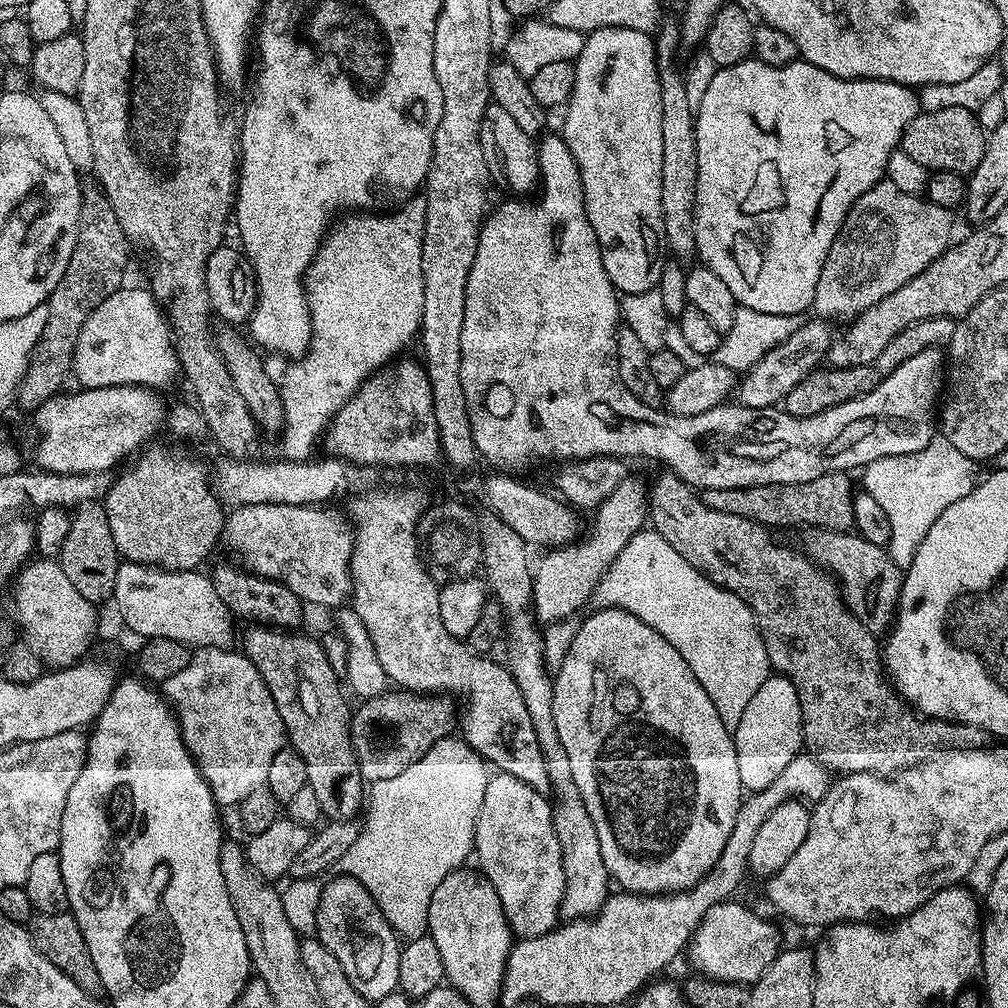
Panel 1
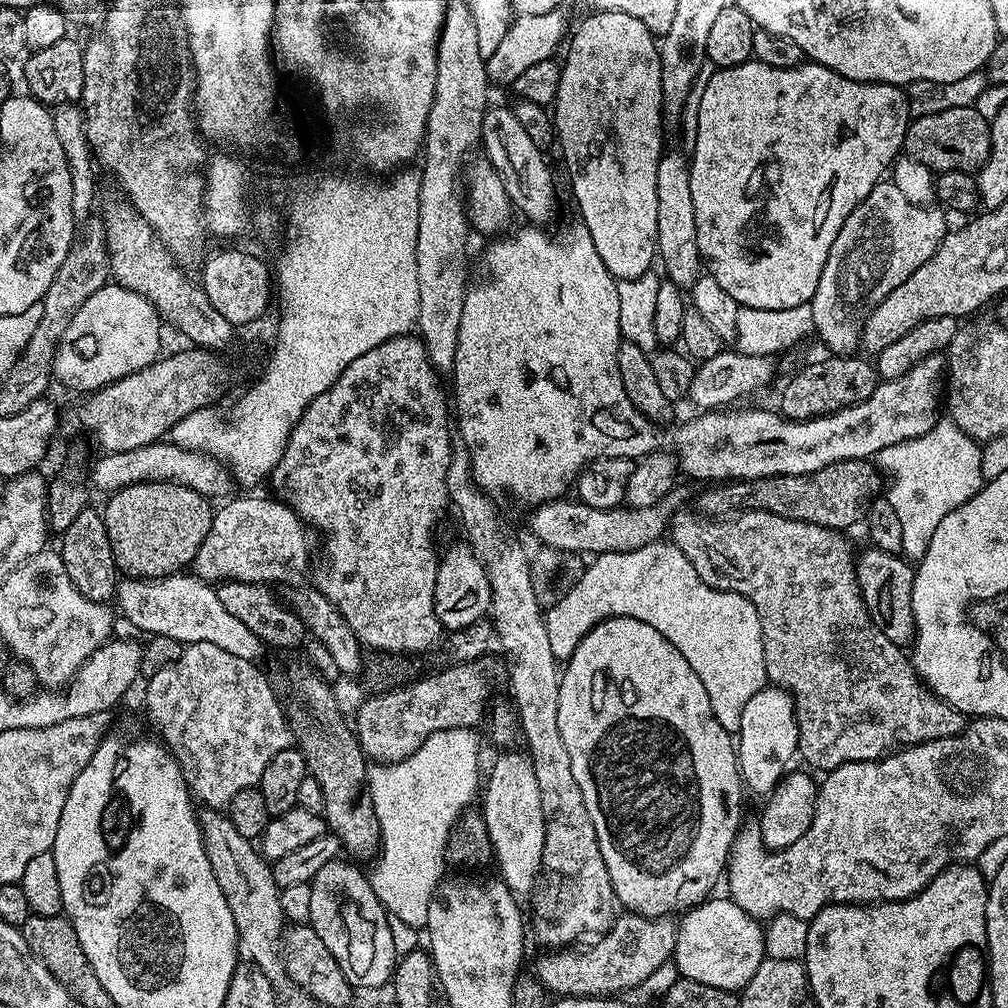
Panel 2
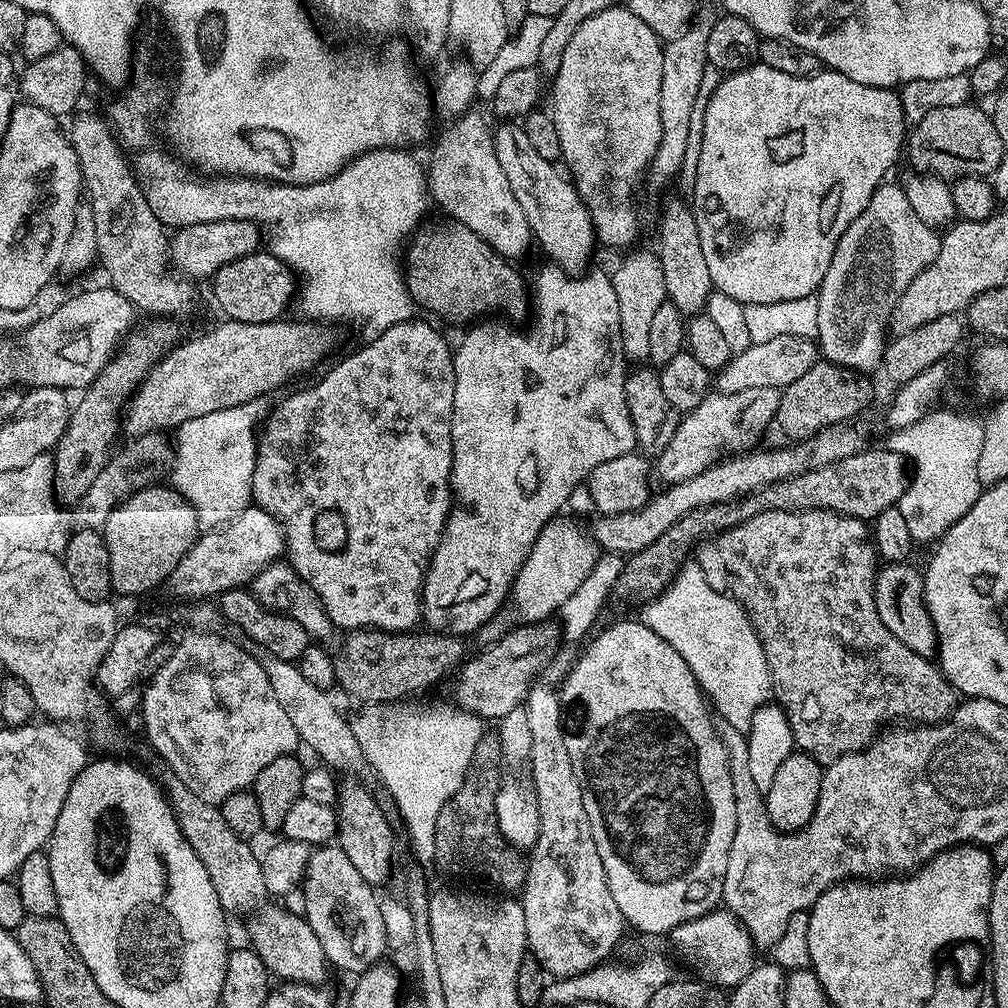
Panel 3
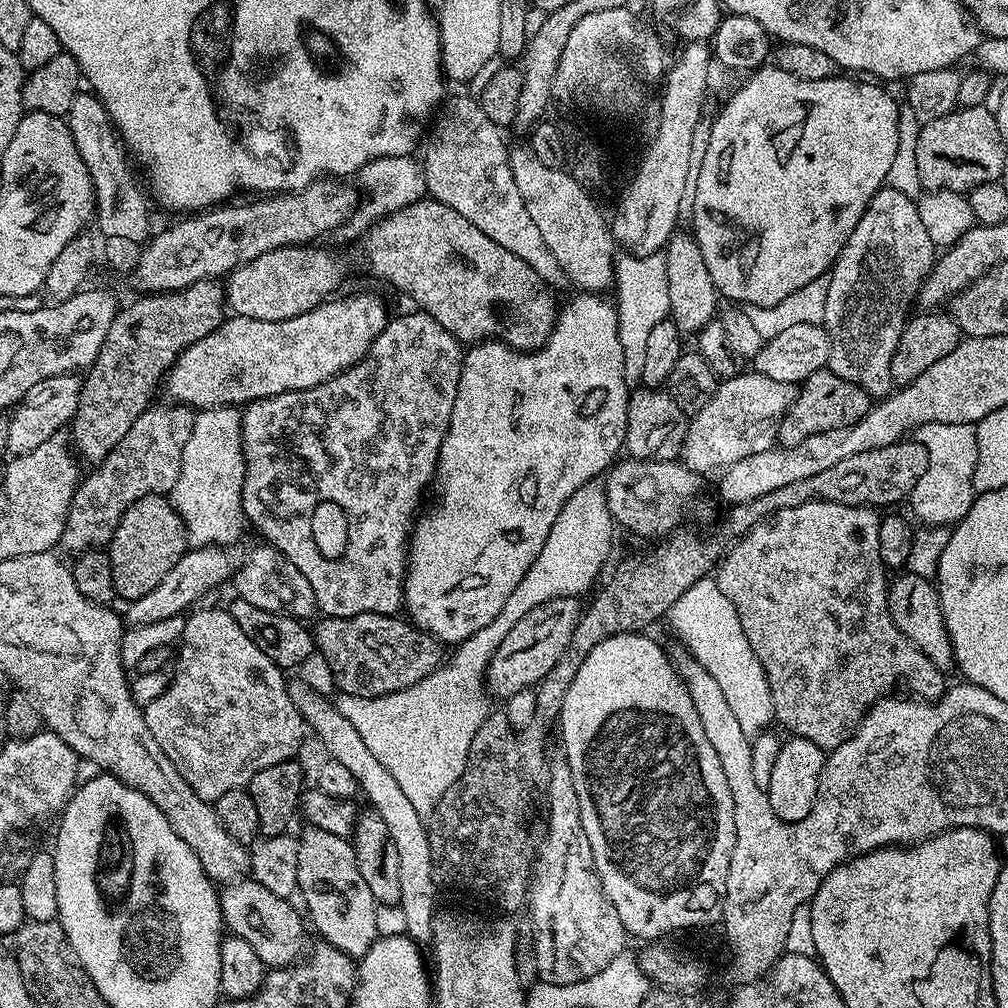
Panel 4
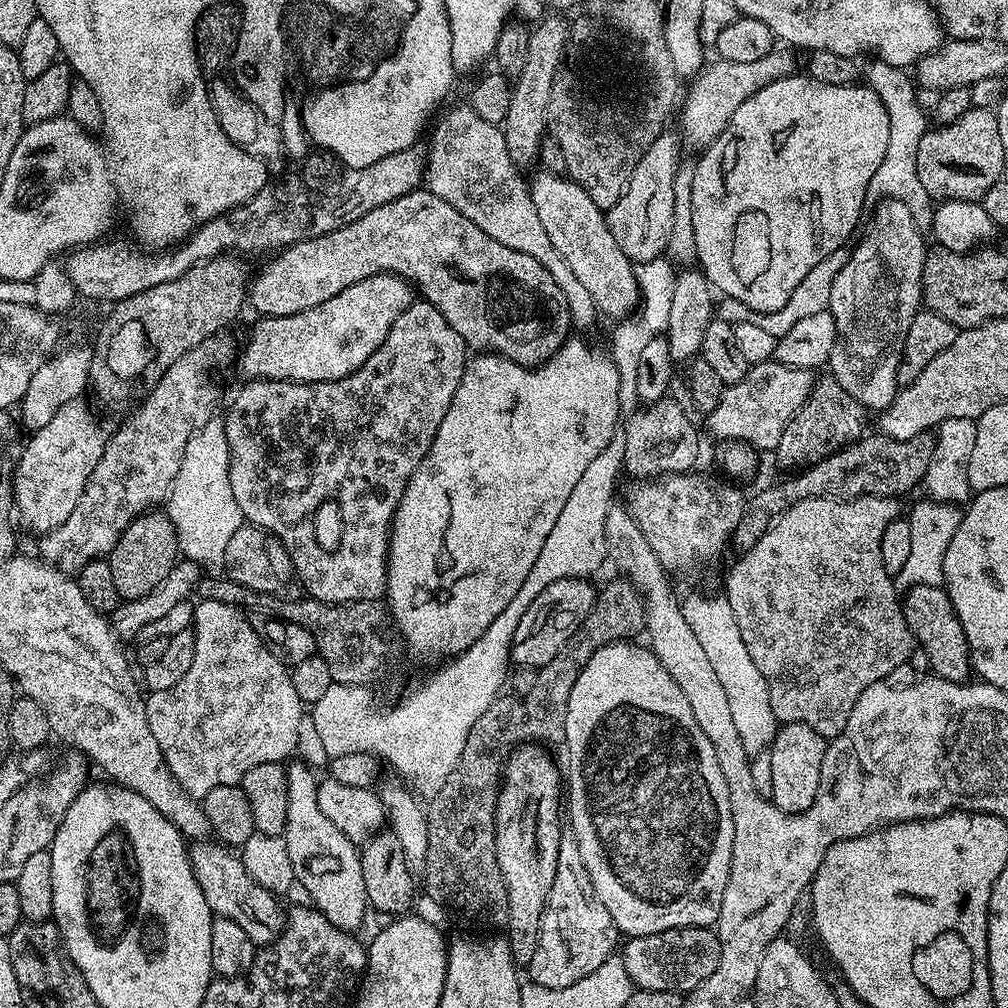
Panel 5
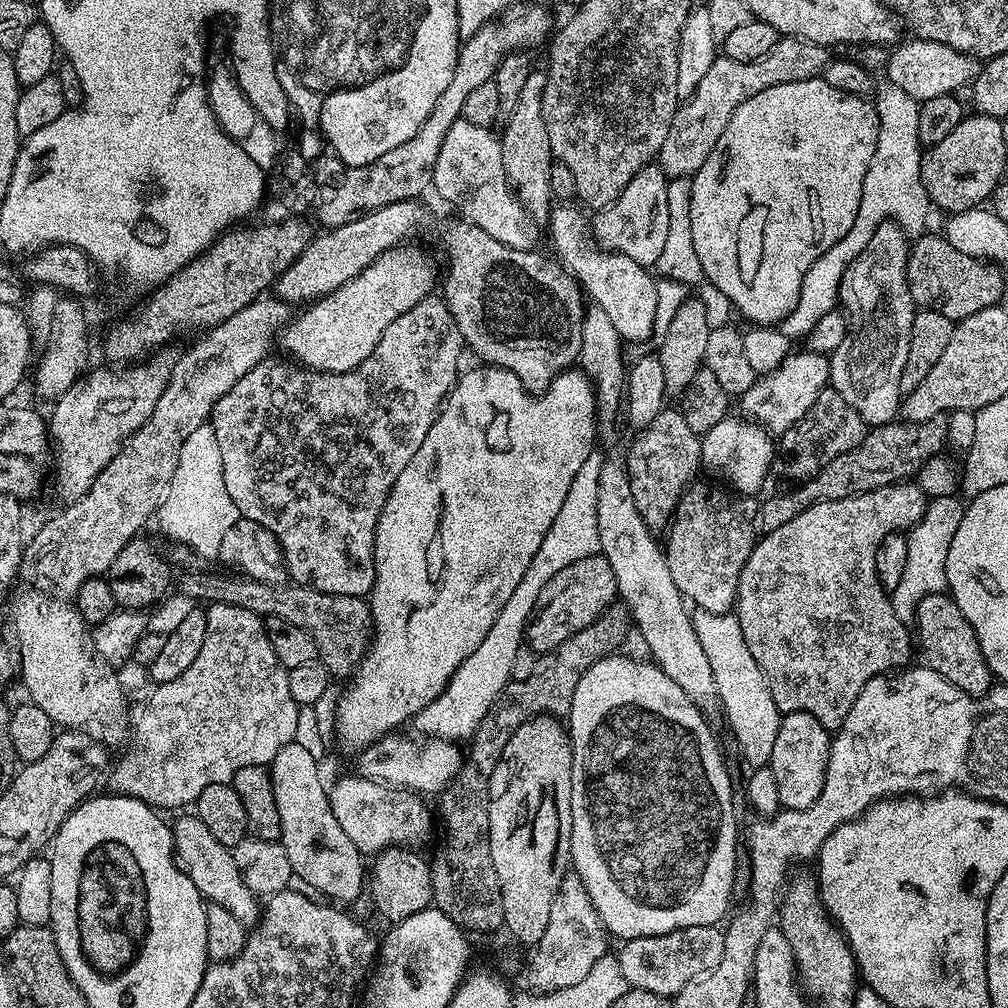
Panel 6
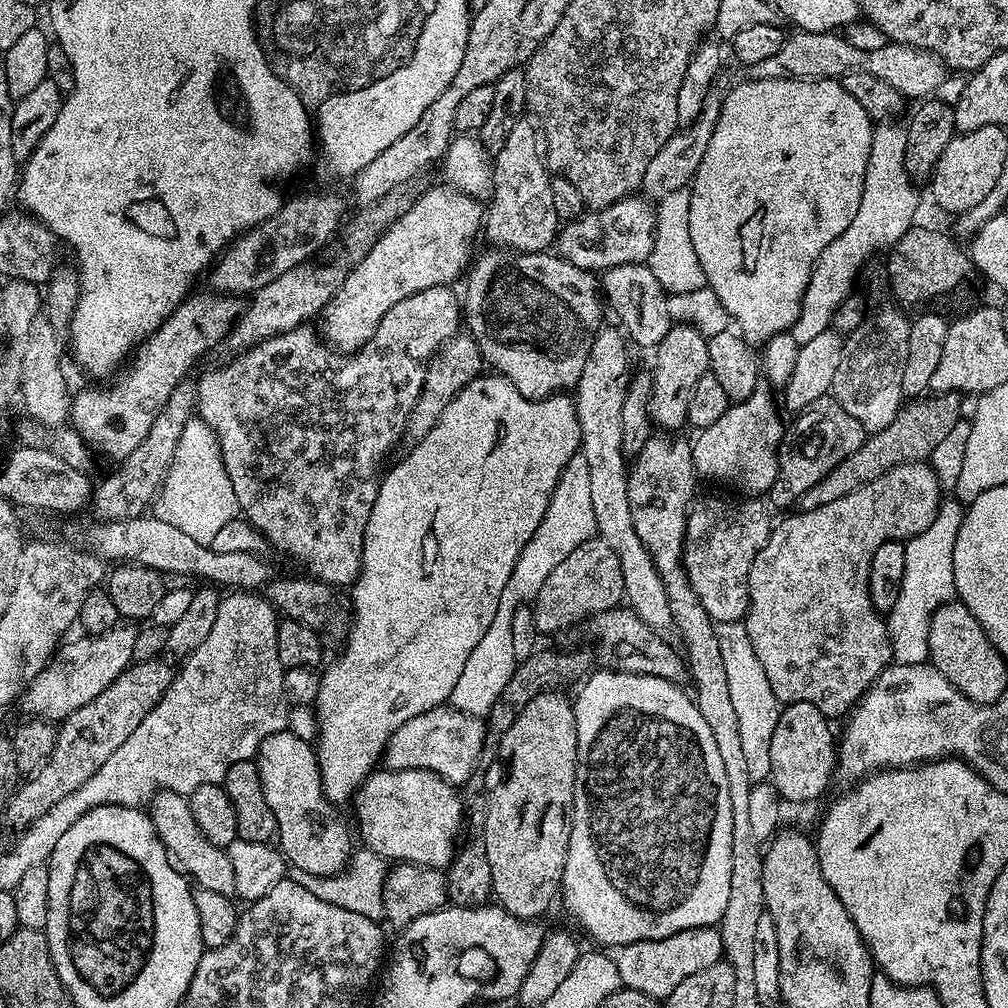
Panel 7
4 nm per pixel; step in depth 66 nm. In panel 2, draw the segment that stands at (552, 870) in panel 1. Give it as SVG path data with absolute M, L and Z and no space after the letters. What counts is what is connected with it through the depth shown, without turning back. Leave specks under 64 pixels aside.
M504 750L500 757L492 764L492 769L487 769L486 783L482 788L484 808L482 815L486 834L490 838L490 846L494 857L494 864L500 867L499 879L517 897L523 898L536 884L536 879L541 879L544 867L544 843L546 842L546 822L542 814L542 794L538 791L538 778L534 778L534 766L531 759L523 751Z

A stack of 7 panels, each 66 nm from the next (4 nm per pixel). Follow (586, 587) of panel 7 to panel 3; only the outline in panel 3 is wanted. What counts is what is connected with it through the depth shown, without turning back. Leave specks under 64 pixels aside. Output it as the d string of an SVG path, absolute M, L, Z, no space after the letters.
M526 622L522 628L505 631L499 640L489 643L485 652L477 654L473 660L467 659L458 670L460 677L456 680L456 700L465 712L472 712L474 715L483 718L488 722L498 722L510 710L521 707L524 697L527 696L529 688L537 679L536 676L548 664L548 659L556 652L556 647L562 644L562 633L555 623L552 624L532 624L536 622Z

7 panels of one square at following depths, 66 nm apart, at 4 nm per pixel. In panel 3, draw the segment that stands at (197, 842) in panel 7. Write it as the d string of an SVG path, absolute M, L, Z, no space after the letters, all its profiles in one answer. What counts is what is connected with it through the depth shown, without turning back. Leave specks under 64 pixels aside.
M264 906L251 917L248 932L252 935L251 947L262 958L269 973L277 976L277 981L291 982L293 984L314 984L317 986L325 983L330 965L326 958L326 950L322 950L322 942L318 942L318 934L310 930L308 921L298 914L285 912L283 907L268 908Z

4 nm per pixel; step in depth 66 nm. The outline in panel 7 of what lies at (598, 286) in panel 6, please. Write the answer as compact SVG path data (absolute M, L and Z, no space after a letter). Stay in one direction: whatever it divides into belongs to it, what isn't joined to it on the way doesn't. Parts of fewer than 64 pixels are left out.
M647 263L623 264L607 269L602 276L602 296L607 307L609 304L620 315L618 324L626 333L627 339L631 343L633 340L640 348L655 349L672 328L674 317L669 309L665 290L648 269Z

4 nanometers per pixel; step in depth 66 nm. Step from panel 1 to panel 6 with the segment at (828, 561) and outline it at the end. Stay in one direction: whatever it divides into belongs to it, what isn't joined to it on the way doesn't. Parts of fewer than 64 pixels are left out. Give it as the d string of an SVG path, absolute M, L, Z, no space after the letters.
M935 592L922 598L922 602L918 602L916 607L914 632L918 637L919 651L920 648L924 651L923 663L927 667L942 674L942 678L946 678L946 682L958 686L958 690L962 690L966 694L971 696L988 694L989 688L994 684L993 674L988 669L988 663L978 646L978 638L970 626L970 622L966 622L966 614L962 614L962 610L958 610L951 595Z

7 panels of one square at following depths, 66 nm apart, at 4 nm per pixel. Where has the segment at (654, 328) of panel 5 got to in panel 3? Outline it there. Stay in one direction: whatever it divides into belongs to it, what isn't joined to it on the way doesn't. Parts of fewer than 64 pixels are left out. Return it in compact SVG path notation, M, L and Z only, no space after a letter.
M652 250L636 251L631 251L628 254L630 256L626 257L616 269L611 269L610 279L614 286L614 294L618 294L618 318L624 355L629 361L644 362L650 354L650 325L658 306L665 304L666 293L659 255Z

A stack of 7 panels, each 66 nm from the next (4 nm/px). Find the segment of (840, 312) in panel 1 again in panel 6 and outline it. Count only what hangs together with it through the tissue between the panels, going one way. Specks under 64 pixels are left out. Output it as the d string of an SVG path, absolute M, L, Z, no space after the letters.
M885 222L874 230L874 238L866 242L866 250L850 262L846 274L842 274L839 303L846 309L848 333L842 338L842 346L830 354L828 378L830 386L854 410L858 410L865 425L891 424L897 419L902 408L902 366L906 366L906 354L910 350L910 330L918 311L912 302L908 289L908 250L909 237L903 228L895 222Z

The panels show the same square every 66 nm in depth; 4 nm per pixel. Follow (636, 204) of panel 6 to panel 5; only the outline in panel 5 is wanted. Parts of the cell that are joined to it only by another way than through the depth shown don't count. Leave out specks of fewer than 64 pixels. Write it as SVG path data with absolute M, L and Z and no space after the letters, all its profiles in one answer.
M665 130L654 140L650 150L642 154L622 198L607 209L606 219L614 242L636 264L645 264L664 256L670 242L670 226L674 226L674 178L682 163L681 137Z

